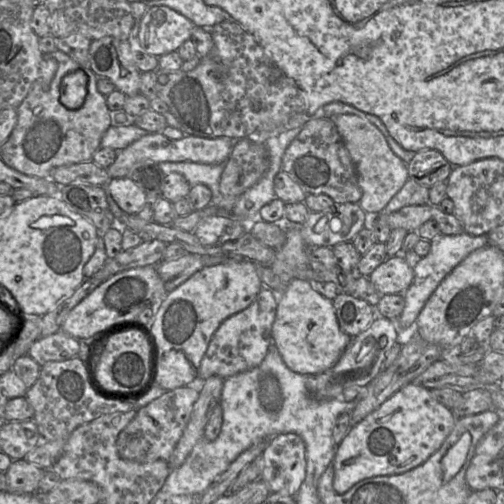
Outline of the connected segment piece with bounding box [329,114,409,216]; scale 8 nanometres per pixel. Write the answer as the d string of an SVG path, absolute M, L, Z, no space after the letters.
M340 114L329 118L336 125L355 165L362 191L358 204L369 216L383 214L389 201L409 179L407 164L394 154L381 131L367 119L353 114Z

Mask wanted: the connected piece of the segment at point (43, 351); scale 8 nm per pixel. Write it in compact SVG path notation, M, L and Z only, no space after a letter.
M58 332L36 340L27 355L39 366L51 361L63 361L77 357L79 341L67 333Z

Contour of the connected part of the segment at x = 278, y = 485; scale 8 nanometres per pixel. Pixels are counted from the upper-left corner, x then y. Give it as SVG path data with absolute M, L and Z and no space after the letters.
M295 433L279 434L261 455L262 473L271 492L295 496L306 475L306 447Z

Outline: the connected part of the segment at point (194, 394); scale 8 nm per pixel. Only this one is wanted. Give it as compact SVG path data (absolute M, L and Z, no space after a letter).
M189 386L167 391L159 398L140 408L135 417L119 433L116 448L122 459L147 463L168 461L190 419L199 393Z

